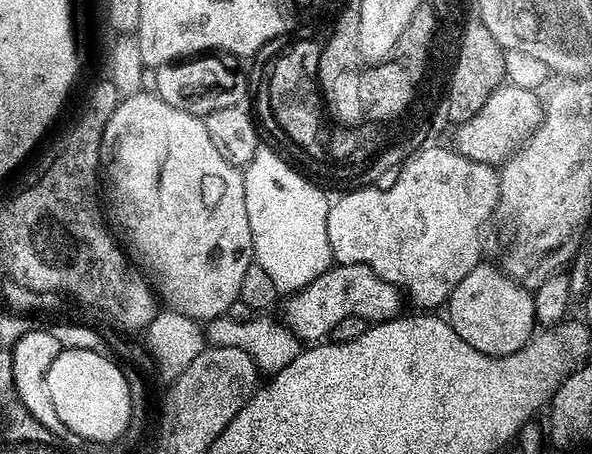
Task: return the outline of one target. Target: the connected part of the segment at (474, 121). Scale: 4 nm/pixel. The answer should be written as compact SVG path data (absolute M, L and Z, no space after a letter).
M511 84L496 85L492 91L488 92L486 100L478 112L455 127L454 149L456 153L479 162L503 163L517 143L521 141L522 135L529 129L530 123L537 117L538 98L535 97L537 95L526 88L518 88Z

